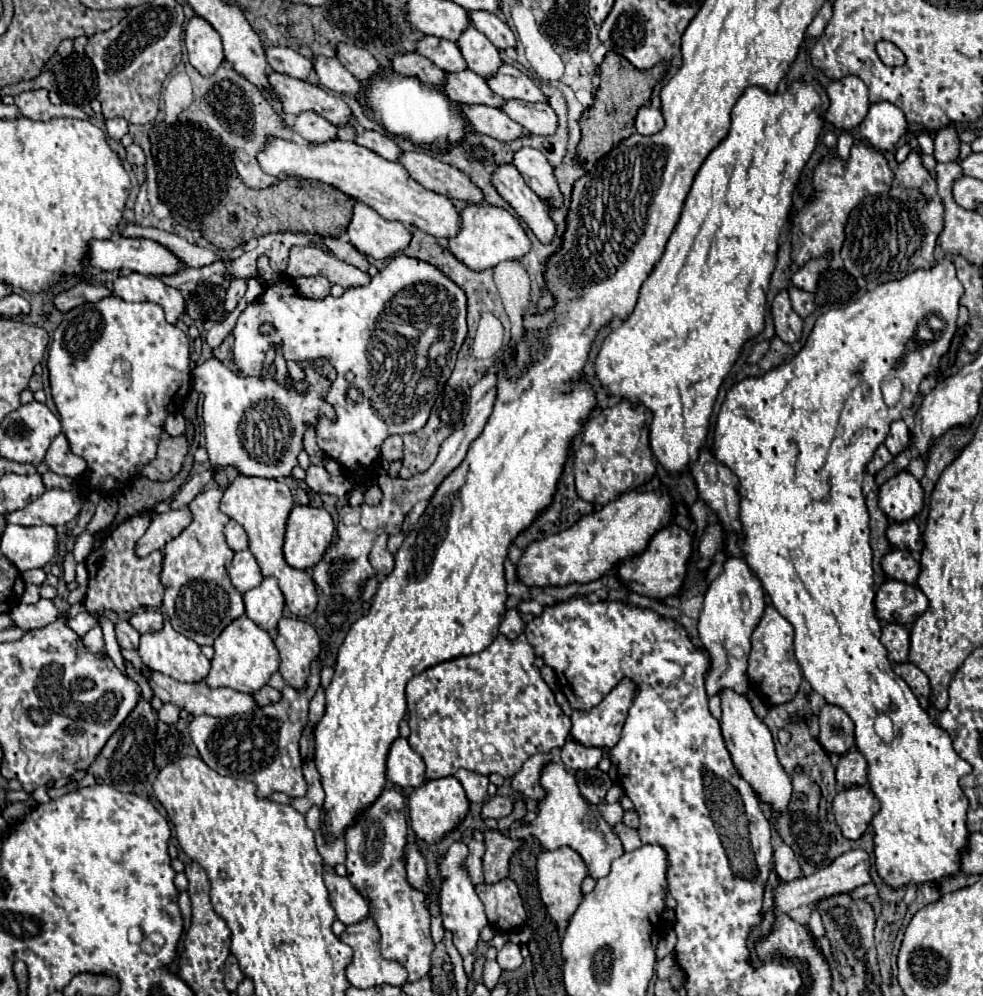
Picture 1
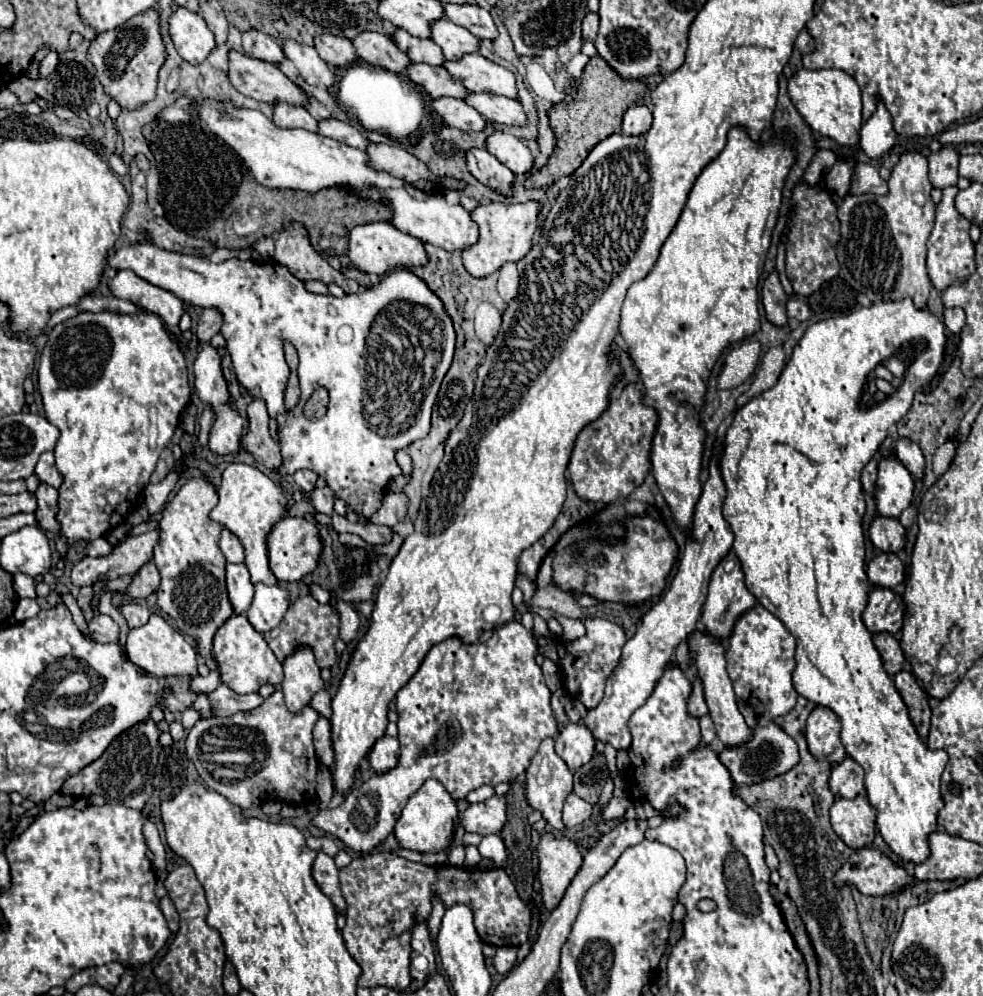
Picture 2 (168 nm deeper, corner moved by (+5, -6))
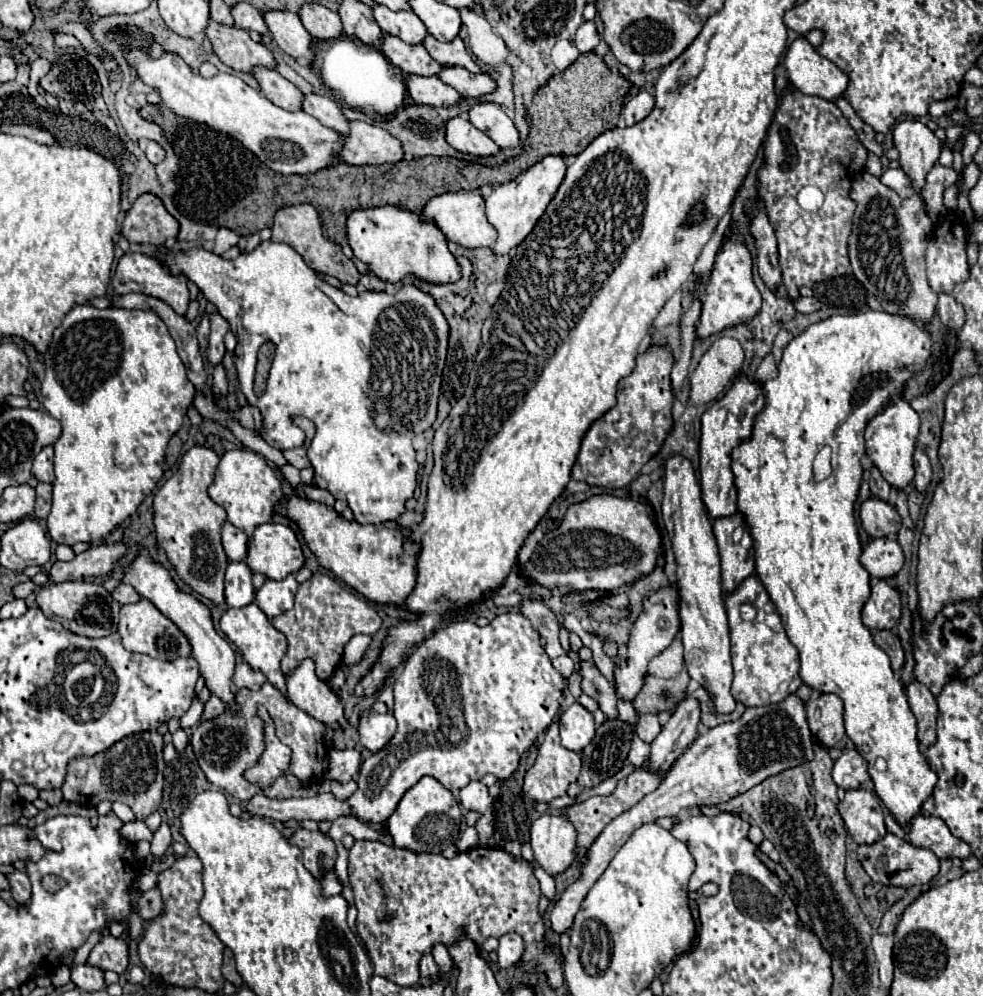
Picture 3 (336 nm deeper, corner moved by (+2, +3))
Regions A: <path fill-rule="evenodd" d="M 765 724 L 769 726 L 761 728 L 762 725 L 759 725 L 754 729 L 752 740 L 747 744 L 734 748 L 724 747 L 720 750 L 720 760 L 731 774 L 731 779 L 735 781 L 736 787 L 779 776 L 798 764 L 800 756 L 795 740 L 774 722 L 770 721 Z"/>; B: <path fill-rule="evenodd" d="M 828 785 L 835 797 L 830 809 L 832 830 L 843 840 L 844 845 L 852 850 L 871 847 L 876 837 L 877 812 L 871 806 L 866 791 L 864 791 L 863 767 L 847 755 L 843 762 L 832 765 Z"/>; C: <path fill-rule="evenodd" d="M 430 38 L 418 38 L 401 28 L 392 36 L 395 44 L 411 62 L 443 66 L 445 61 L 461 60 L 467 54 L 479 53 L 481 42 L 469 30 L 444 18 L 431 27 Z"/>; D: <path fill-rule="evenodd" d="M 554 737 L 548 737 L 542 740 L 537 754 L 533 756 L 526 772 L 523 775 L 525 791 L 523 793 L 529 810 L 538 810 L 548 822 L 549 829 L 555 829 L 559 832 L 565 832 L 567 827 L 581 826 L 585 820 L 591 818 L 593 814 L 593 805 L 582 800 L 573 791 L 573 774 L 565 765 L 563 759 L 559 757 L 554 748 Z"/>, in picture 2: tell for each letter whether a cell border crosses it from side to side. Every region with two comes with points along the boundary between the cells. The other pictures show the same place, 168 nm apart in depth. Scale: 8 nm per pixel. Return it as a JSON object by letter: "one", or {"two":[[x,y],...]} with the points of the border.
{"A":"one","B":{"two":[[864,791],[850,798],[835,797]]},"C":{"two":[[430,36],[438,45],[446,60]]},"D":{"two":[[571,792],[564,799],[561,806],[561,819],[567,826]]}}

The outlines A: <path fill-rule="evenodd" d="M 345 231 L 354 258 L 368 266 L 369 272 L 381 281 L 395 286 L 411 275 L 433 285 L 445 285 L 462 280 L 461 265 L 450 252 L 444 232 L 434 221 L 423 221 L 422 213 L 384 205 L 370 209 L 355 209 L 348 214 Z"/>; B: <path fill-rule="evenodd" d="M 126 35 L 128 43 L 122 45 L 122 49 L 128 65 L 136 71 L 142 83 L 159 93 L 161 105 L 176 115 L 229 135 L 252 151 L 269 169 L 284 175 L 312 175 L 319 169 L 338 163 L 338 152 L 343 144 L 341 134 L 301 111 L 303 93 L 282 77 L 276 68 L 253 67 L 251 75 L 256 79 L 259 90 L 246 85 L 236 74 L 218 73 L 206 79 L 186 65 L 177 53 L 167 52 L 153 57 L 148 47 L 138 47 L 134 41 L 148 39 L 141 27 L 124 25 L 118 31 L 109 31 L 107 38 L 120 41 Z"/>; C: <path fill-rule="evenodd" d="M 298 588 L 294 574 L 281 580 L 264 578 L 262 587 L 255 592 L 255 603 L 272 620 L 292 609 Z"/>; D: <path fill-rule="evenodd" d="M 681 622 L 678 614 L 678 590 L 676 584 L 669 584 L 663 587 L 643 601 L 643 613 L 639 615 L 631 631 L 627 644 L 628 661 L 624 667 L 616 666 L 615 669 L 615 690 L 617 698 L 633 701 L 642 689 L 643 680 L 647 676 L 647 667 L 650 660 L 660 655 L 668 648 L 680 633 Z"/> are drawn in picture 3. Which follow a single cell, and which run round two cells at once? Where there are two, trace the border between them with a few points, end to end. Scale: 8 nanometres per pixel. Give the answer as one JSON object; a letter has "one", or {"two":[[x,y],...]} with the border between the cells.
{"A":"one","B":{"two":[[259,90],[275,104],[287,110],[300,111]]},"C":"one","D":"one"}

